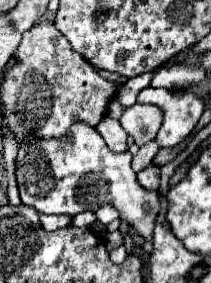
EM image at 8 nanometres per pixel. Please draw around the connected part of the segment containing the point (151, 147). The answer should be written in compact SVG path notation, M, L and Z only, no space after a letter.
M147 143L145 147L141 147L139 149L139 153L133 157L133 167L135 169L145 169L145 167L149 167L151 163L153 163L153 157L157 155L157 151L159 151L161 147L157 147L157 143Z

